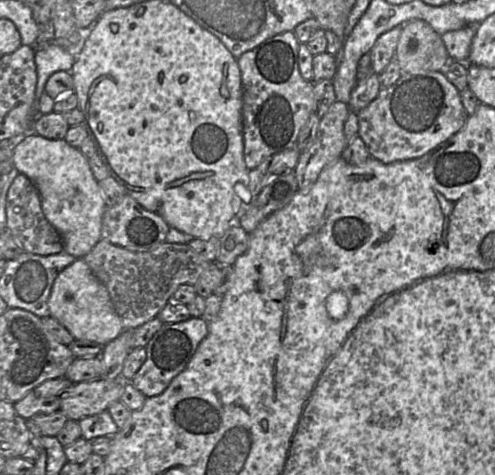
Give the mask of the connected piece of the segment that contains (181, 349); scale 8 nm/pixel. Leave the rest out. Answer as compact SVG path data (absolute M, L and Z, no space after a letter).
M191 317L177 323L164 323L145 347L146 361L130 382L146 397L160 395L171 381L186 368L208 331L208 322L202 317Z

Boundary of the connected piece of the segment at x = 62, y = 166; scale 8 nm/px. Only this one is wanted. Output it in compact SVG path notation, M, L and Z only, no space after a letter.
M29 132L16 141L12 164L36 186L45 218L62 238L64 251L82 259L101 239L106 204L88 159L65 139L47 139Z

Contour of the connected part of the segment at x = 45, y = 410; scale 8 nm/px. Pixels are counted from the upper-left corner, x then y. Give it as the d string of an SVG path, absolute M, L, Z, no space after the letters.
M65 376L46 380L14 403L16 414L30 419L36 414L50 414L60 410L62 394L72 384Z

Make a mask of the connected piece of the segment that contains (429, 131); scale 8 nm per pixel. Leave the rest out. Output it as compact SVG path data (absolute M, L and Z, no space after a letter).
M441 71L402 74L391 86L382 87L378 96L357 113L358 134L371 157L383 163L420 158L465 125L469 115L459 93Z

